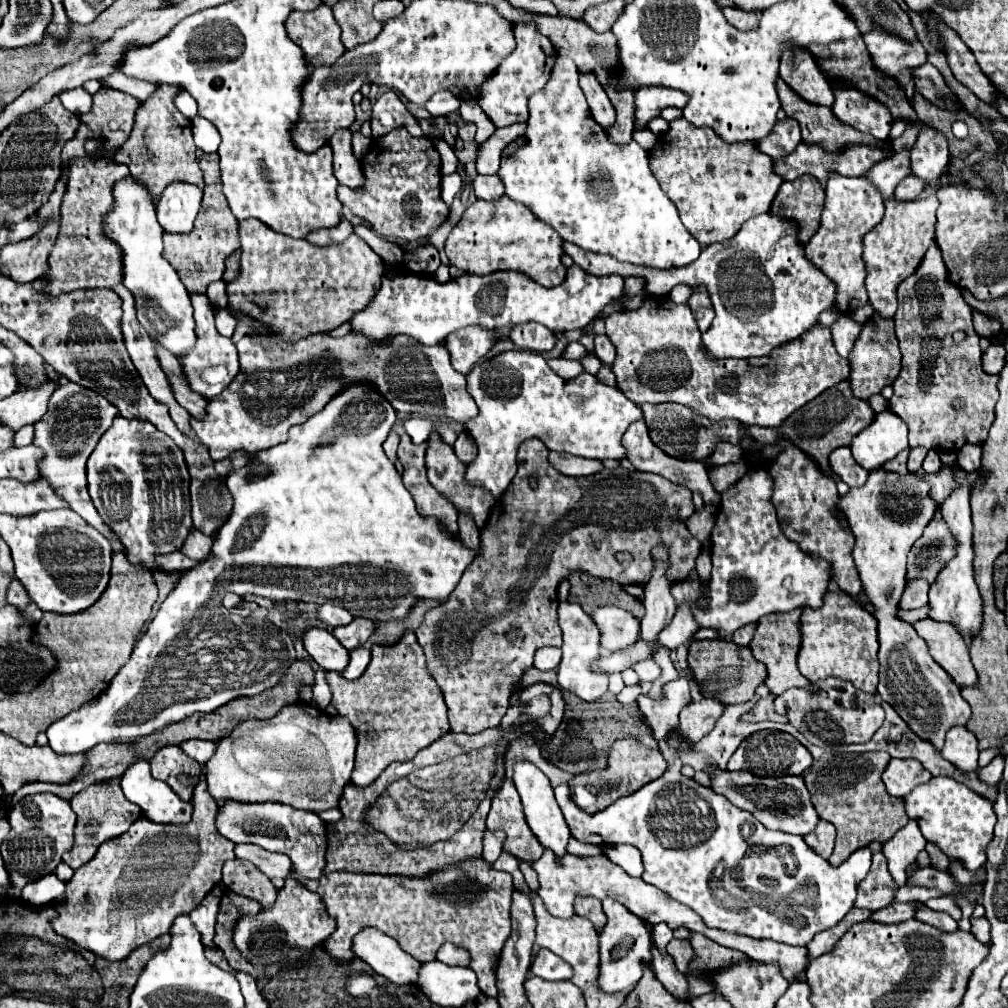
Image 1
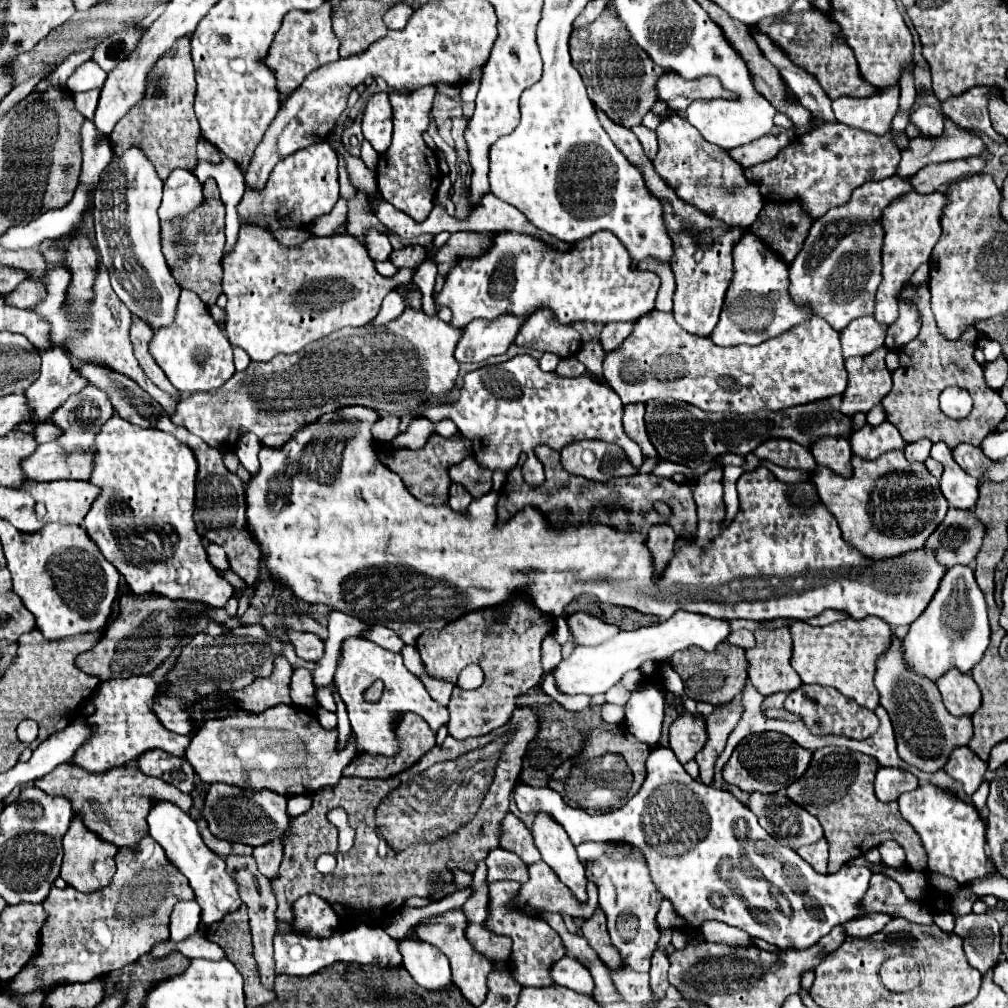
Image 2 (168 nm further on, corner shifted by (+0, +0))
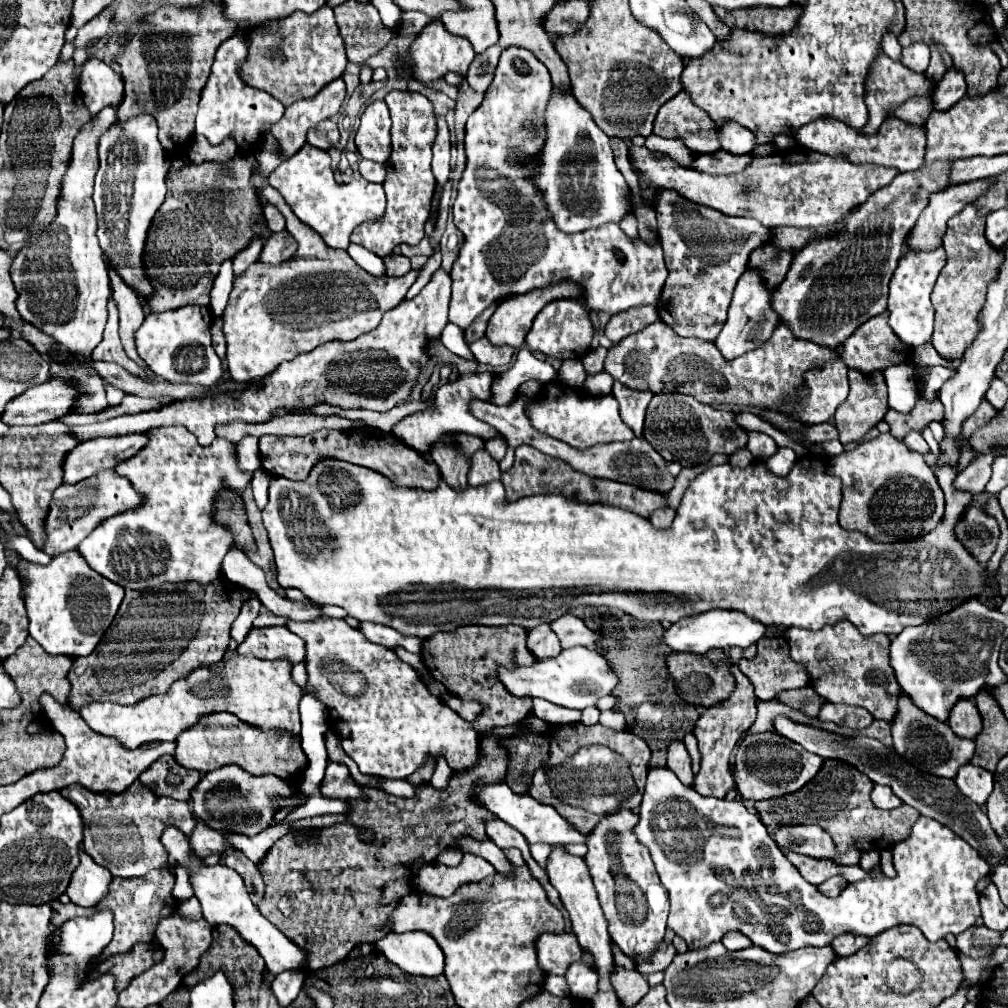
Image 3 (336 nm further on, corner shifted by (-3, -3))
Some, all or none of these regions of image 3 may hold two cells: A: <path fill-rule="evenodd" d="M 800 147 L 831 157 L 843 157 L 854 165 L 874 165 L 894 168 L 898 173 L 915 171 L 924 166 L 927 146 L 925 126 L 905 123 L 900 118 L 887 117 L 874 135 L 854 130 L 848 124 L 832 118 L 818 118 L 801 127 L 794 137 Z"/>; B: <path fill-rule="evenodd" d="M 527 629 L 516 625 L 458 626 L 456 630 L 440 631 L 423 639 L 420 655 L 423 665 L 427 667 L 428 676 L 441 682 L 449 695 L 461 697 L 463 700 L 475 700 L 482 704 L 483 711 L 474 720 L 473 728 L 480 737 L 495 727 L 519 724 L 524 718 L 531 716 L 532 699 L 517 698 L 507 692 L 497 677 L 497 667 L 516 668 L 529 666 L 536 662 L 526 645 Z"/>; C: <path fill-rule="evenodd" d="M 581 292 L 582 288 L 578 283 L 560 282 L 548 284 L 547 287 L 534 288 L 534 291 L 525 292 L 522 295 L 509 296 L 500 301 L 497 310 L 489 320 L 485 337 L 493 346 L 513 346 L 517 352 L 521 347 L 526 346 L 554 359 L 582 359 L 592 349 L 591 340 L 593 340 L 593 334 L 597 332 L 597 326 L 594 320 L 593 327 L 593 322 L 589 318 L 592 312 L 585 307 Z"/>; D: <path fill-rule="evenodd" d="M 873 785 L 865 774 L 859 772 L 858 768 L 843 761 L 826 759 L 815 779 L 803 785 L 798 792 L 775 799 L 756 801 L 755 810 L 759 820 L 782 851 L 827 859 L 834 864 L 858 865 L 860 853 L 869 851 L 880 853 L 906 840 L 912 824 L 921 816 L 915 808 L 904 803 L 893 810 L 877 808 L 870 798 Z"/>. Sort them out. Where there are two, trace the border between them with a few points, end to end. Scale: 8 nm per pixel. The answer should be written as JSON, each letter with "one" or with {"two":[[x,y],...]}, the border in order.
{"A":"one","B":"one","C":{"two":[[580,298],[559,298],[547,303],[532,319],[532,324],[524,338],[525,345]]},"D":{"two":[[772,835],[782,825],[816,824],[830,837],[839,851],[855,848],[860,852]]}}

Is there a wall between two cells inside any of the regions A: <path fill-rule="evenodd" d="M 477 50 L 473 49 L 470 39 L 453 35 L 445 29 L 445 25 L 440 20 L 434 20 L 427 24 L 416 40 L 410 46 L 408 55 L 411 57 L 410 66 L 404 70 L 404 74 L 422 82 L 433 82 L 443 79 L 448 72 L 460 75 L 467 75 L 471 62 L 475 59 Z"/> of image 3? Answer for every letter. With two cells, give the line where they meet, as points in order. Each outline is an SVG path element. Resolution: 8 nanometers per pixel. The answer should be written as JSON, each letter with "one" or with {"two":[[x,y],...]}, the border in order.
{"A":"one"}

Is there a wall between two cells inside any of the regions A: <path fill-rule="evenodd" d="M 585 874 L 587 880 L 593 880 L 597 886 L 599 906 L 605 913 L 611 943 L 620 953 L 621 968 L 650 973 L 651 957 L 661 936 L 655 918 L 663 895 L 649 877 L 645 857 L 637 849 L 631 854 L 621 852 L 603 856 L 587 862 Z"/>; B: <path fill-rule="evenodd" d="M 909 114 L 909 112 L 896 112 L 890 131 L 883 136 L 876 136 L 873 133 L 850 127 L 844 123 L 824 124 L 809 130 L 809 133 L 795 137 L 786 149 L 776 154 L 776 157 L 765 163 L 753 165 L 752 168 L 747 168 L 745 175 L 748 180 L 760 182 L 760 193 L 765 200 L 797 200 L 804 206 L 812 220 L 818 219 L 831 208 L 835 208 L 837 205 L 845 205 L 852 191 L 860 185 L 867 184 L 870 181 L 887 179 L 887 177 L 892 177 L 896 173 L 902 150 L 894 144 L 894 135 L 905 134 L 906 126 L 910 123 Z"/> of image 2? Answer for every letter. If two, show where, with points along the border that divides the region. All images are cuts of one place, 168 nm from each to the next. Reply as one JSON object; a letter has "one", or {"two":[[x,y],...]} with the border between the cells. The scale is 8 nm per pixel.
{"A":"one","B":"one"}

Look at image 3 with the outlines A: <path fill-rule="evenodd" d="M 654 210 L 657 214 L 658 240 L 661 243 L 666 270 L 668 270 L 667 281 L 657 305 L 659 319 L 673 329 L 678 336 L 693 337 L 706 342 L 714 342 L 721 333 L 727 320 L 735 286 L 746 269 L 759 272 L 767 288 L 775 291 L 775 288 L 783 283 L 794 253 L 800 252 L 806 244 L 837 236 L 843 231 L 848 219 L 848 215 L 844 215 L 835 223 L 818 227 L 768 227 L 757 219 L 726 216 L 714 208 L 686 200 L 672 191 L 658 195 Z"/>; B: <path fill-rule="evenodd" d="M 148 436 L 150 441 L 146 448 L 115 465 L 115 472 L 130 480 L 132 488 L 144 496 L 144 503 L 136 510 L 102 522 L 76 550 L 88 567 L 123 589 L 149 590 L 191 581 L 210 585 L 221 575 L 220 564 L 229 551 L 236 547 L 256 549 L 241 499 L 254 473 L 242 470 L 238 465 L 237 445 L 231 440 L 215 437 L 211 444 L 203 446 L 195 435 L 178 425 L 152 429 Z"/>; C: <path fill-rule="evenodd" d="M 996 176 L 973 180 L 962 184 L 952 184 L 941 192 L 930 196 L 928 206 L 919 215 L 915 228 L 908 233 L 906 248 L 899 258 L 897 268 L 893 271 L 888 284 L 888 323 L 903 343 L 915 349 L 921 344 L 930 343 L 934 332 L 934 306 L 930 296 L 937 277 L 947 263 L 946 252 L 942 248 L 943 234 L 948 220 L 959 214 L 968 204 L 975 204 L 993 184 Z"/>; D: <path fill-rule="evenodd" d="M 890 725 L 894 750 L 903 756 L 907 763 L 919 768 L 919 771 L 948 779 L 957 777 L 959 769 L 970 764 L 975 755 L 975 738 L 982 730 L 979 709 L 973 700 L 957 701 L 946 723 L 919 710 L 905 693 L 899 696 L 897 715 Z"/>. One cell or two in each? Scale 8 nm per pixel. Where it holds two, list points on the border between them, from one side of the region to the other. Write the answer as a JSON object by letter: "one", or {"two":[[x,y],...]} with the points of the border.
{"A":{"two":[[793,253],[788,250],[775,248],[770,243],[764,243],[747,257],[746,268]]},"B":{"two":[[240,498],[224,488],[219,493],[215,505],[215,516],[234,537],[236,546]]},"C":{"two":[[941,245],[928,251],[906,248]]},"D":{"two":[[948,723],[950,729],[956,735],[974,741]]}}

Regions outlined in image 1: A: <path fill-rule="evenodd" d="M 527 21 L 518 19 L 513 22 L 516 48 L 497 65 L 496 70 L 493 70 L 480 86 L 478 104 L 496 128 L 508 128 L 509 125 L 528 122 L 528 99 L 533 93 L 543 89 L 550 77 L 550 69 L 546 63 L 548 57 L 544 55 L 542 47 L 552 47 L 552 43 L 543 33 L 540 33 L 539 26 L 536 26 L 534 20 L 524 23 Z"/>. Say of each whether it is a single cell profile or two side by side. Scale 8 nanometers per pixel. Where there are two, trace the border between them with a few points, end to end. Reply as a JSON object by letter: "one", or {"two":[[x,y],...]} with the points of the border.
{"A":"one"}

